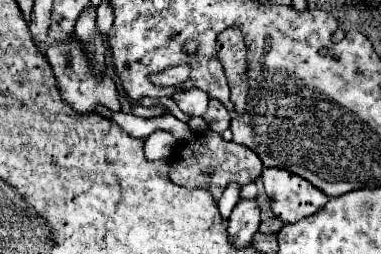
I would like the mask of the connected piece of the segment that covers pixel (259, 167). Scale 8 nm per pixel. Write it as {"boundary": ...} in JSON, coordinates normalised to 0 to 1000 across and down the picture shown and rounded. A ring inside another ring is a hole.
{"boundary":[[[559,512],[517,520],[507,551],[465,567],[454,630],[459,638],[449,646],[449,669],[444,669],[449,717],[486,732],[486,740],[538,740],[554,756],[564,787],[575,787],[575,772],[606,717],[643,732],[654,717],[669,717],[690,677],[690,638],[680,630],[680,614],[669,614],[654,583],[633,567],[591,559],[580,528]],[[533,677],[554,677],[554,685],[533,685]]]}

